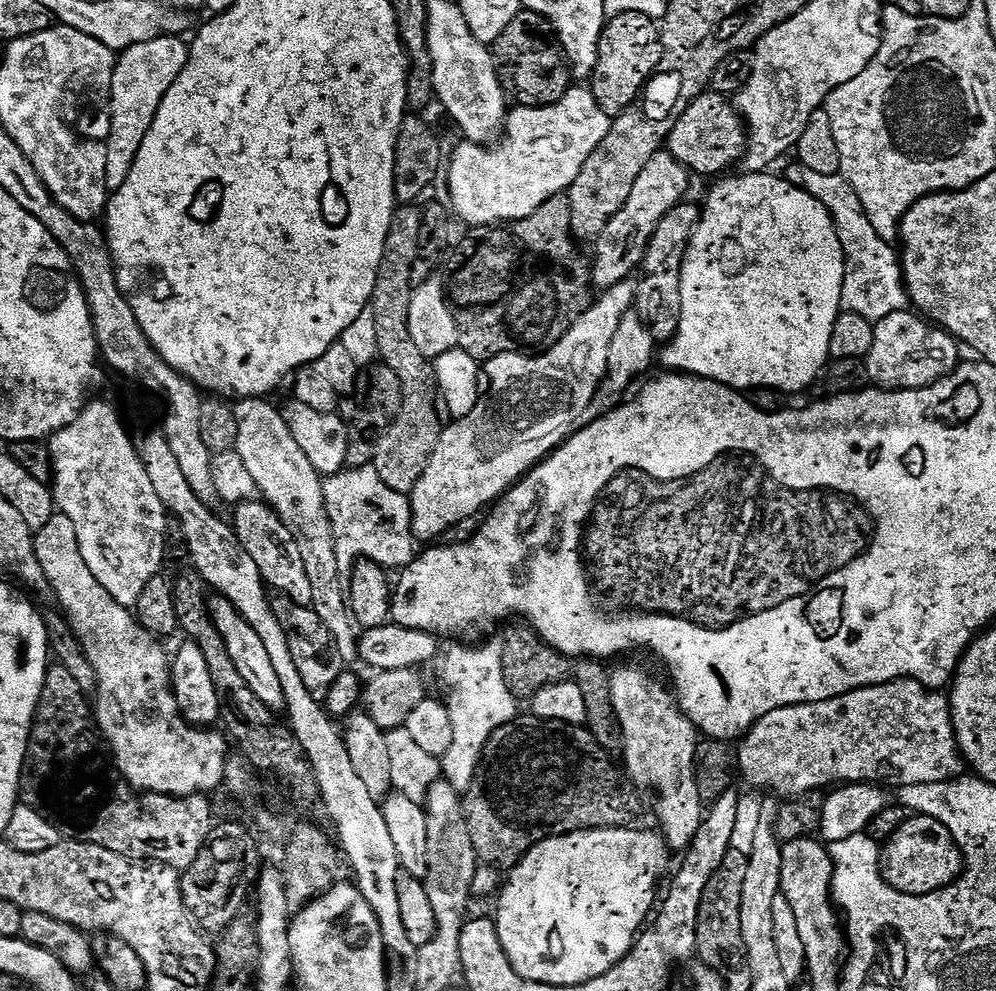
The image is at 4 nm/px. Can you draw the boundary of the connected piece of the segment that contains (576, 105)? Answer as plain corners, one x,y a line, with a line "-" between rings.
588,86
569,87
567,94
550,106
516,106
513,109
504,124
504,137
500,144
493,148
483,148
480,144
460,144
452,152
452,161
448,164
448,192
452,195
450,208
465,225
483,226
521,220
534,214
534,210
538,210
538,206
552,196
567,193
582,166
586,166
586,158
590,158
590,154
602,146
602,138
606,138
610,127
607,121
602,120
598,102

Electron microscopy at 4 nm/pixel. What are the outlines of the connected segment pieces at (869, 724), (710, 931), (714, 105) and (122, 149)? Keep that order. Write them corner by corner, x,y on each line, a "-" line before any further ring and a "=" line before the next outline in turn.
891,680
889,684
875,684
869,688
855,688
852,692
842,694
838,698
830,698
826,702
810,702
809,704
795,704
778,710
770,710
756,722
738,744
738,772
746,779
752,780
756,788
773,788
777,797
795,798
807,796
817,790
828,790
833,786
846,784
875,784
889,786
888,784
901,784
904,788
916,788
930,782
946,782
955,780
962,772
962,757
960,747
956,741
956,731
952,725
952,706
949,697
940,690
929,690
921,686
917,680
=
733,846
726,858
722,858
722,866
714,870
714,878
706,882
706,894
702,894
702,906
698,906
696,956
721,974
743,973
748,967
746,942
742,942
742,885
746,879
747,865
747,851
=
706,90
678,118
674,130
666,137
666,151
689,173
700,176
716,176
727,173
731,164
743,161
748,146
748,133
744,117
736,110
729,97
=
159,36
150,42
138,42
119,53
112,83
112,117
106,150
106,186
109,193
117,192
122,182
130,178
134,158
138,158
138,150
142,150
142,138
146,138
154,122
154,114
158,114
158,106
162,106
162,98
166,98
166,90
174,86
178,74
182,74
188,65
188,50
189,45
181,37

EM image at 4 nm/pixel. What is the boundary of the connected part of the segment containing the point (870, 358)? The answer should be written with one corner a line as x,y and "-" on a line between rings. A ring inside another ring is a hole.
915,311
895,312
875,321
874,346
866,357
869,381
885,392
901,392
937,384
943,376
955,372
961,363
961,345
943,327
933,326

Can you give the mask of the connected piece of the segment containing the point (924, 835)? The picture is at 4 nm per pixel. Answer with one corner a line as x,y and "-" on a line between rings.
909,815
908,821
883,845
880,853
880,874
896,892
901,892
907,896
925,896
950,886
959,878
962,871
962,848
953,829
951,832
943,824
945,821
940,820
935,820
932,816

